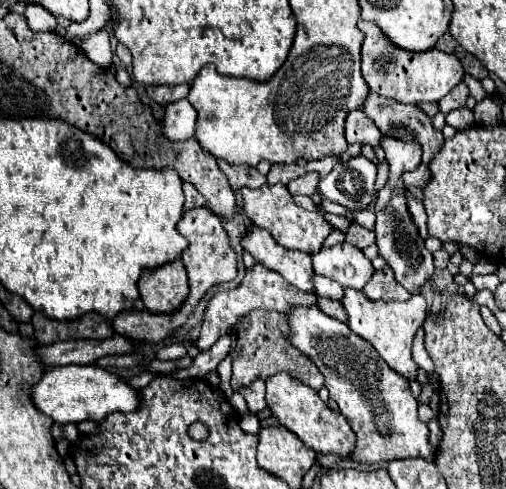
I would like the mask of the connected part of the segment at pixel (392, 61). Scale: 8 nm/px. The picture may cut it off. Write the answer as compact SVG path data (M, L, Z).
M359 20L359 30L365 34L363 40L363 78L369 84L369 88L381 96L405 102L405 104L417 104L421 100L439 102L451 88L455 88L463 78L463 66L457 56L445 54L437 48L425 50L425 52L409 52L403 48L397 48L387 36L381 32L379 26Z

